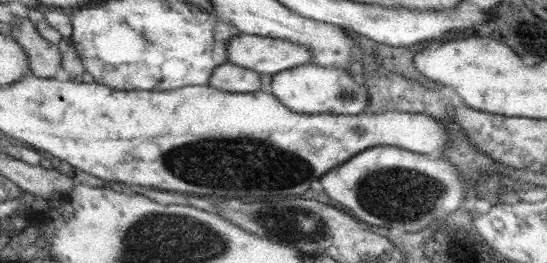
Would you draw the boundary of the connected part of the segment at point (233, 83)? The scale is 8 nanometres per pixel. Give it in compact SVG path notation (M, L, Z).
M228 62L216 68L208 84L232 93L255 92L262 87L259 72Z

